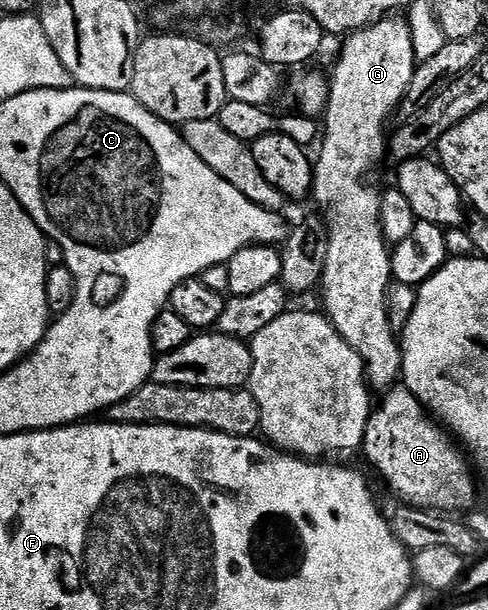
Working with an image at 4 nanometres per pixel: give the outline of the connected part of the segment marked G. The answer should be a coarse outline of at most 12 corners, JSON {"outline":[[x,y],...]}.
{"outline":[[401,17],[354,31],[329,79],[312,198],[324,314],[384,393],[401,345],[381,191],[417,58]]}

